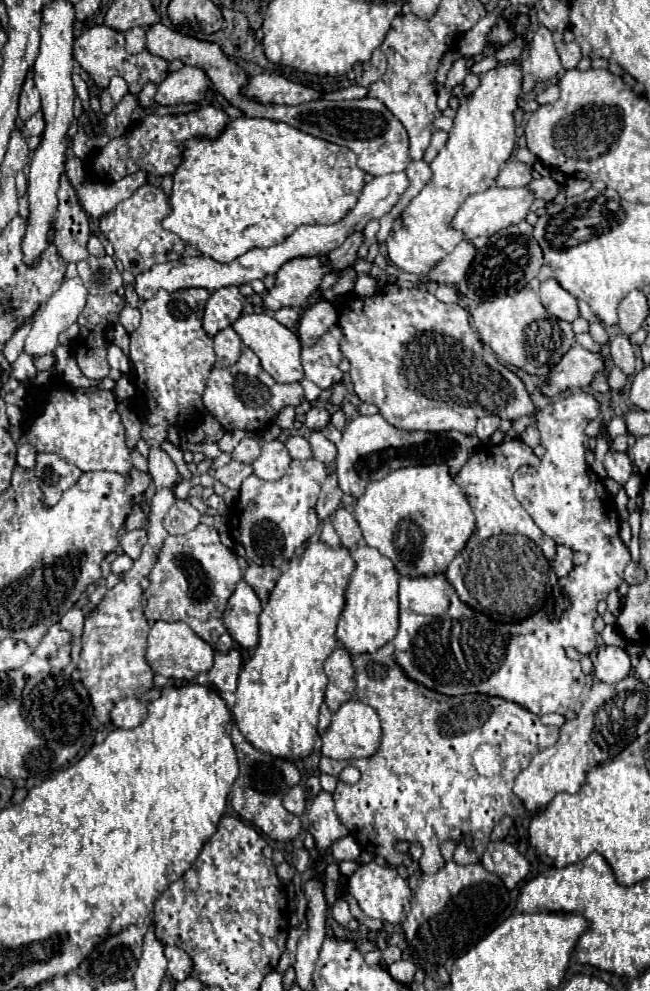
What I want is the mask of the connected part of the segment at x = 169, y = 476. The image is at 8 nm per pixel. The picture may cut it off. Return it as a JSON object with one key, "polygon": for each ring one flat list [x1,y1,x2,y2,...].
{"polygon":[[161,448,149,450,149,474,153,478,155,488,173,488,181,480,177,466]]}

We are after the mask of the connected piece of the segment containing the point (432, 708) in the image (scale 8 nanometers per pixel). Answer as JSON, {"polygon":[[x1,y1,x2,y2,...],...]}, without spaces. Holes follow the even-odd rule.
{"polygon":[[385,644,373,654,357,654,353,656,355,666,355,682,357,682,357,698,369,706,373,706,381,720,383,740,377,752,369,758,351,760,349,764,355,766,361,772,361,780,357,784,337,784,337,790,333,792,335,800,335,812,345,828,349,828,349,834,357,838,357,844,371,852,373,856,381,856,393,864,405,864,405,854,397,852,395,844,397,840,405,840,409,844,417,842,423,846,421,856,421,870,425,874,435,874,441,866,445,866,445,860,439,852,439,846,445,840,457,842,453,860,457,864,479,864,481,856,487,850,491,830,505,818,517,818,525,812,521,806,521,800,513,794,513,778,529,766,533,754,539,750,545,750,553,746,559,738,557,726,547,726,541,722,541,718,527,708,497,698,497,696,481,696,481,694,465,694,465,696,441,696,437,692,431,692,429,688,421,686,419,682,411,680,401,666,393,658,393,644],[481,742,491,742,499,746,503,764,499,776,479,776,477,770,471,764,471,748,477,748],[465,836,471,836,475,842,475,852,469,852,461,842]]}

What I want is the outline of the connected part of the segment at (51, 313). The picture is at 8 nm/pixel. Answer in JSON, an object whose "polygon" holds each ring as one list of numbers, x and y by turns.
{"polygon":[[79,278,65,280,61,288,47,300,43,314,33,322,29,336,25,338,25,352,33,358,39,354,53,354,57,338,67,330,85,308,87,290]]}

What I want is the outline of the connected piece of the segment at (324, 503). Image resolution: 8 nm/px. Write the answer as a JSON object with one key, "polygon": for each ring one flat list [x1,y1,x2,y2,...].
{"polygon":[[331,472,321,488,321,494,319,494,319,500,317,500,317,516,321,516,321,522,327,520,337,508,339,508,339,502,341,502,341,496,343,492,339,490,337,486,337,478,335,478,335,472]]}

